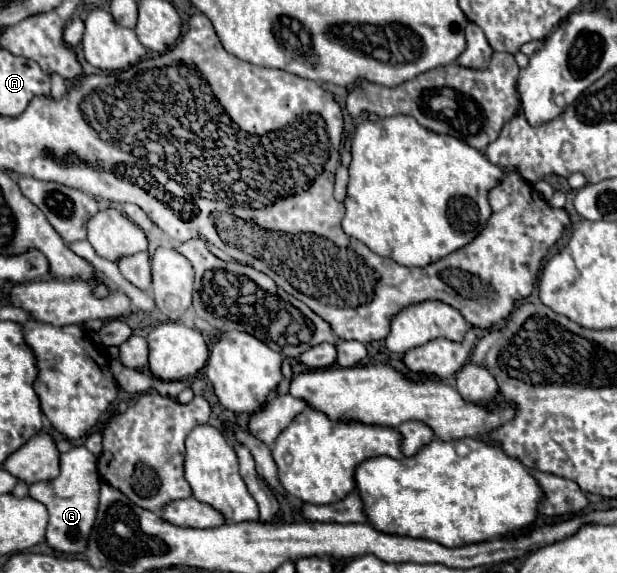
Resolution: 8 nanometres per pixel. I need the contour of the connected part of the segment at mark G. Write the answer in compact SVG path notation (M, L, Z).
M72 447L60 455L60 475L56 479L32 483L28 487L28 495L40 501L50 513L46 541L52 549L68 555L84 555L88 551L88 535L96 521L98 493L100 477L96 471L96 457L86 447Z

